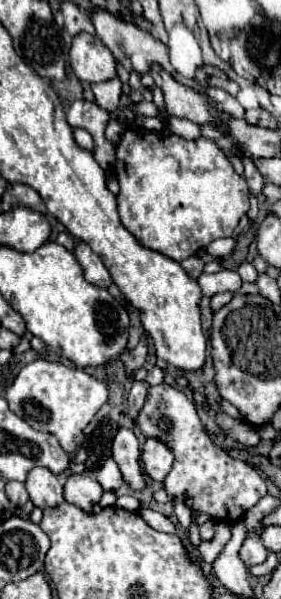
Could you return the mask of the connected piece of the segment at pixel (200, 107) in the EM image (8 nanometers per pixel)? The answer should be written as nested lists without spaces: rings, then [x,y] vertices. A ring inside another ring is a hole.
[[[152,64],[150,68],[150,76],[154,78],[156,86],[162,88],[164,92],[164,100],[166,100],[166,112],[170,116],[178,116],[178,118],[188,118],[194,124],[202,124],[202,122],[214,122],[214,118],[208,112],[206,100],[190,86],[180,84],[176,78],[172,78],[172,74],[168,74],[160,64]]]

